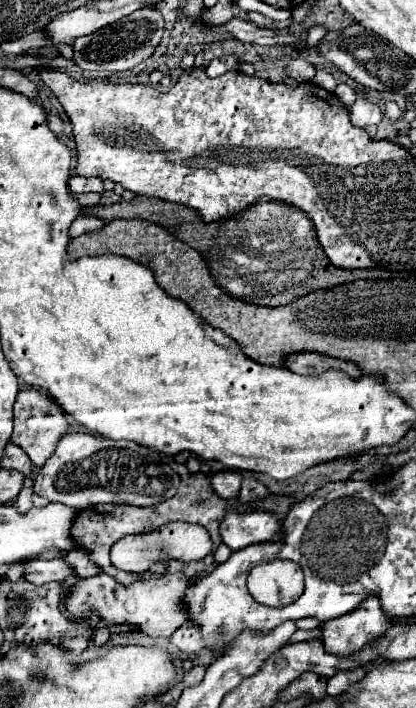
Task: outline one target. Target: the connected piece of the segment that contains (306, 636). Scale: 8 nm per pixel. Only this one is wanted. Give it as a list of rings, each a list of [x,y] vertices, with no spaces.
[[[317,628],[311,631],[297,630],[289,639],[288,644],[297,643],[300,641],[308,641],[314,638],[319,639],[321,637],[321,628]]]

